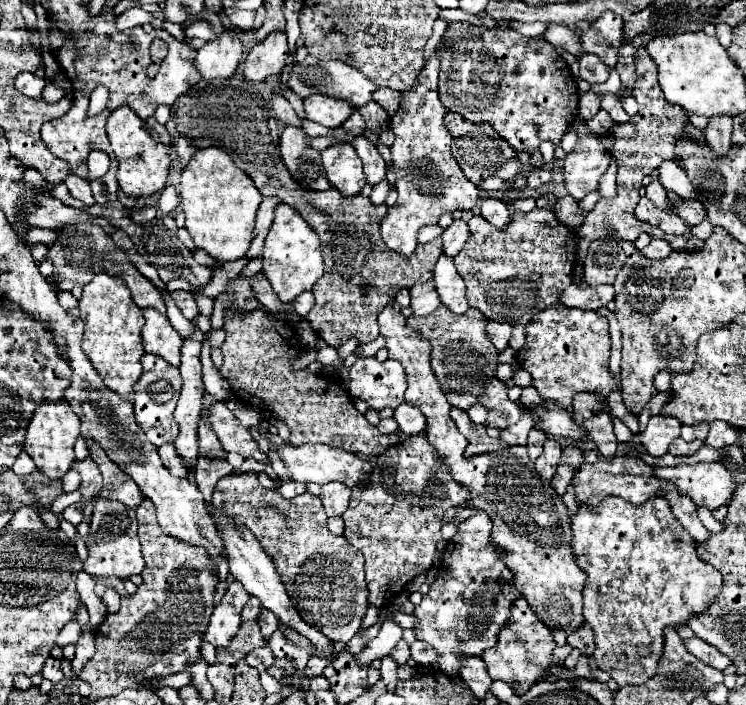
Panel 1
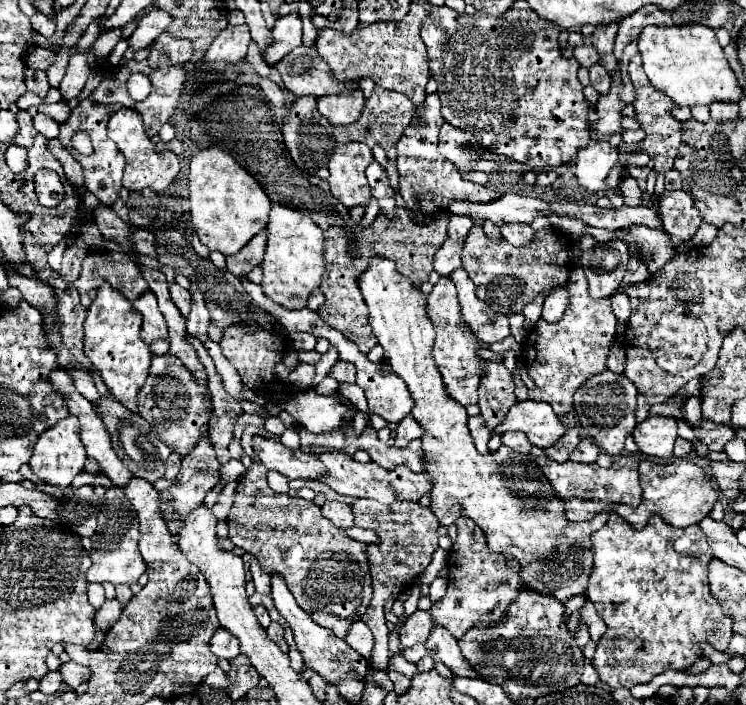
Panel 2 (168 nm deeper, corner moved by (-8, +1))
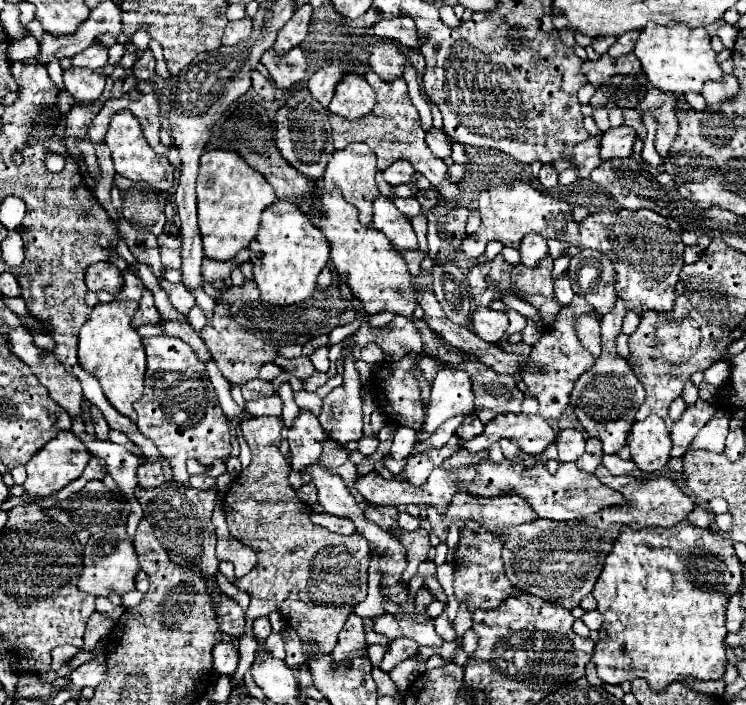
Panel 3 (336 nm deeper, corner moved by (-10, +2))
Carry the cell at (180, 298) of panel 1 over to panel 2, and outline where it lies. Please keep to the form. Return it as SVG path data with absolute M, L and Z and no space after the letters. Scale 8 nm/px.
M170 283L170 297L174 299L174 305L178 307L178 311L182 311L182 317L188 317L190 303L192 303L190 293L184 287L180 287L178 283Z

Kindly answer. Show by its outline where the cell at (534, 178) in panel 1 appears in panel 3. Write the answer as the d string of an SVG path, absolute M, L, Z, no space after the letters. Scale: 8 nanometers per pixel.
M544 164L542 170L540 170L538 180L540 180L540 184L542 184L544 188L556 186L556 184L558 184L558 172L556 172L556 168L554 168L552 164Z

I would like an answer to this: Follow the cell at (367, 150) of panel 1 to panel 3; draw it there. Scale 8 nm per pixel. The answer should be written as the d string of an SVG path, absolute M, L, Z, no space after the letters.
M378 194L374 198L372 228L384 232L396 248L404 248L404 250L418 248L416 232L414 232L410 220L394 206L394 200L384 194Z

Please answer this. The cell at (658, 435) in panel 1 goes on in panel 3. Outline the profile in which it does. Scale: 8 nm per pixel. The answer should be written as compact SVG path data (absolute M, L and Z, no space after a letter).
M654 414L642 422L636 422L628 434L628 446L632 460L640 470L656 472L666 468L672 448L666 422Z

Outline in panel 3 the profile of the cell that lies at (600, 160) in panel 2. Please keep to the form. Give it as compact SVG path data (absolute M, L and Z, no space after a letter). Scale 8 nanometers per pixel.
M620 126L620 128L610 128L604 132L604 142L602 142L602 160L612 160L612 158L626 158L632 154L632 144L636 138L636 130L630 126Z

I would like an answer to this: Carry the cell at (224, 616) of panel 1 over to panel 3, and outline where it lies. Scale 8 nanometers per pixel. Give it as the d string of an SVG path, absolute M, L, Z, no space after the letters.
M222 640L214 646L214 672L216 674L234 674L238 666L238 650L230 640Z

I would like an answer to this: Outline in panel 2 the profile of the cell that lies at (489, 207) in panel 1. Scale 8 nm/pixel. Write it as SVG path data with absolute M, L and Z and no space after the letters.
M510 223L510 225L500 227L500 231L502 231L502 237L514 247L522 247L530 243L530 239L534 239L534 229L524 223Z

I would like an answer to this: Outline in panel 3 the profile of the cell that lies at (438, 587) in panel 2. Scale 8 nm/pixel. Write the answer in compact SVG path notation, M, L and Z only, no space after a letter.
M444 604L444 610L442 614L434 620L434 626L436 626L436 632L444 638L444 640L454 640L456 638L456 632L452 628L452 622L448 620L448 604Z

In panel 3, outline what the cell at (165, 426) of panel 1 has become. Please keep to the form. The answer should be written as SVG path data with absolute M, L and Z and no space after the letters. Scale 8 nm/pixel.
M170 336L144 338L142 342L146 348L148 368L144 394L134 406L138 414L136 426L158 446L158 452L168 460L174 480L188 484L188 458L196 458L200 464L208 466L216 458L228 458L232 454L230 426L222 414L206 366L196 358L188 344Z

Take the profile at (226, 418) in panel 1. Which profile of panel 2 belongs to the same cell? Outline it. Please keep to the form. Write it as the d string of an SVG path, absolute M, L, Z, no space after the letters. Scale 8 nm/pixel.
M260 435L254 437L252 445L254 445L254 453L260 457L266 469L278 471L288 479L318 481L322 475L326 475L326 467L316 455L304 453L300 449L296 451L286 449L282 443L274 439L264 439Z

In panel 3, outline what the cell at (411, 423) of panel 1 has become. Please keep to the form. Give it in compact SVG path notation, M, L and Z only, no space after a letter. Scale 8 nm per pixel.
M400 426L396 430L394 440L392 440L392 450L390 450L392 458L394 460L404 460L412 452L414 444L416 444L416 430L406 428L406 426Z

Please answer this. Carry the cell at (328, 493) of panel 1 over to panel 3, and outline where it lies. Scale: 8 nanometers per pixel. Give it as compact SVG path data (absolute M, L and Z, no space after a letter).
M320 512L320 514L312 514L310 520L318 526L328 528L330 532L336 532L336 534L354 534L356 532L356 526L350 518L340 518L340 516L334 516L334 514Z

